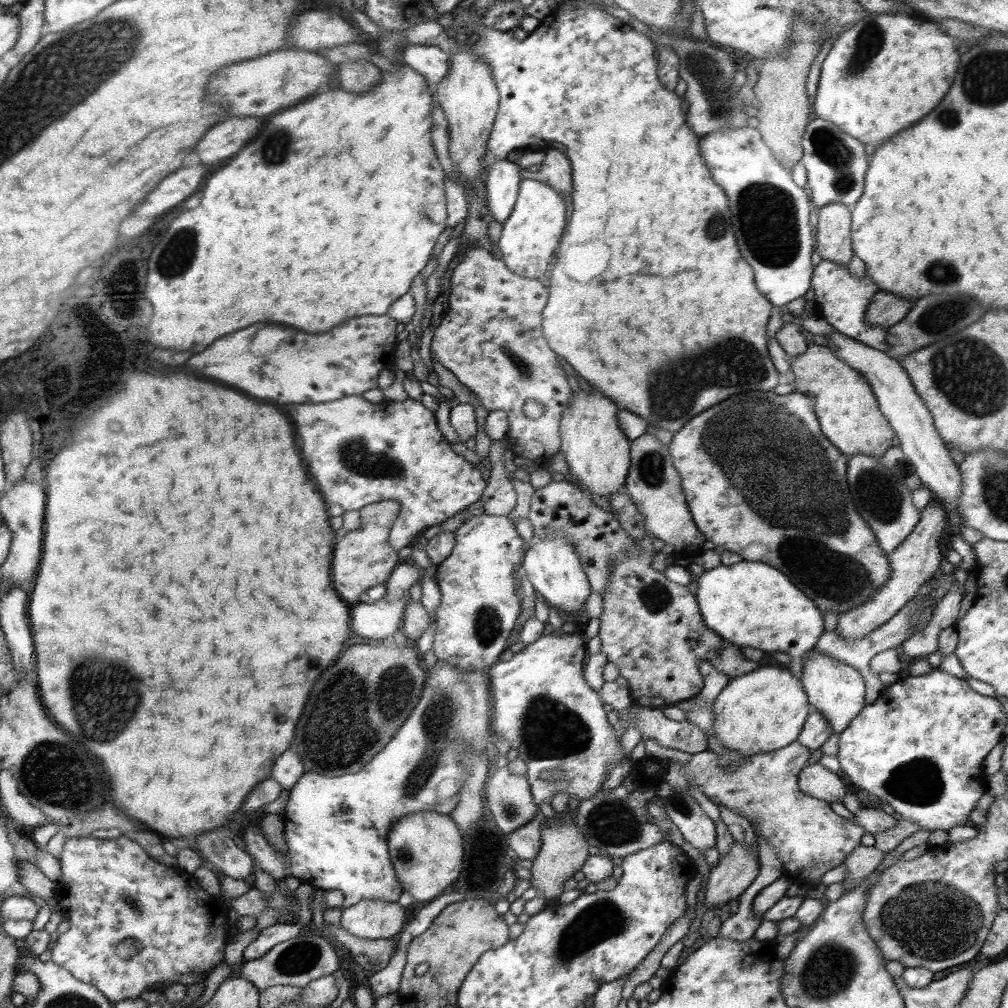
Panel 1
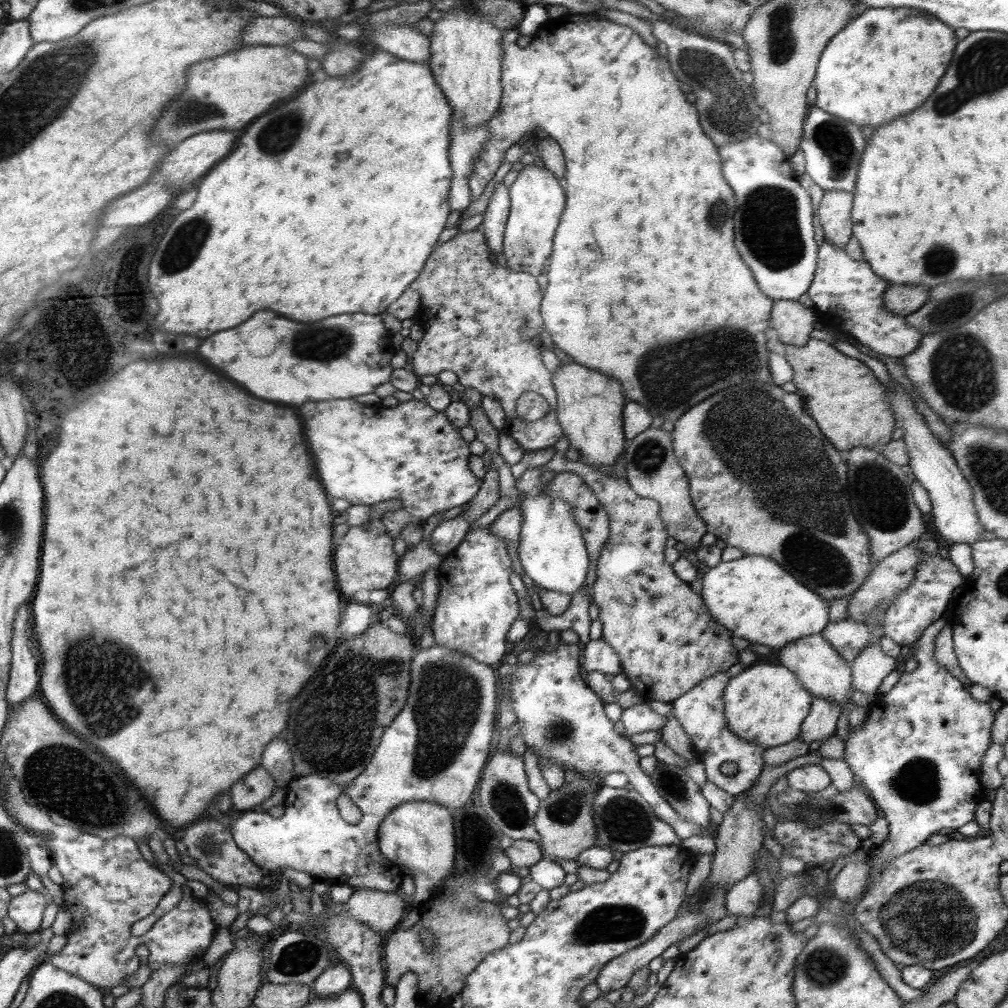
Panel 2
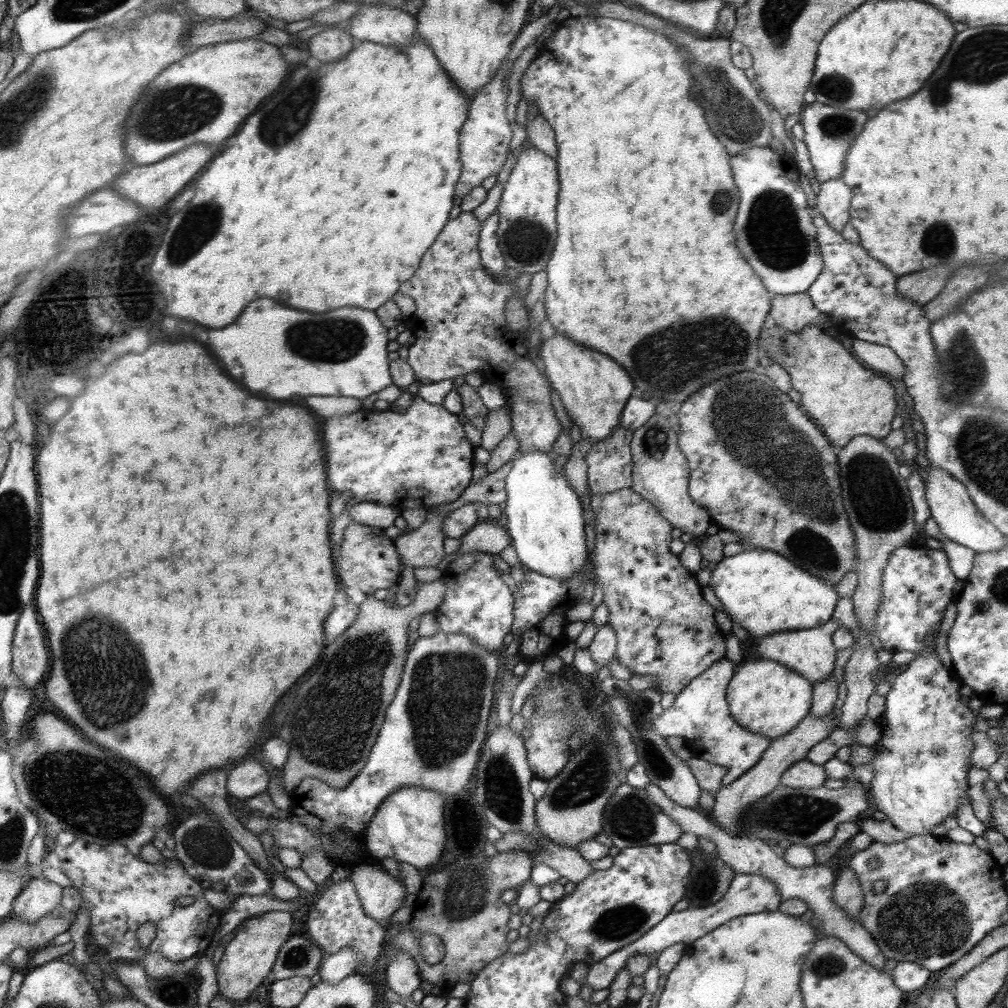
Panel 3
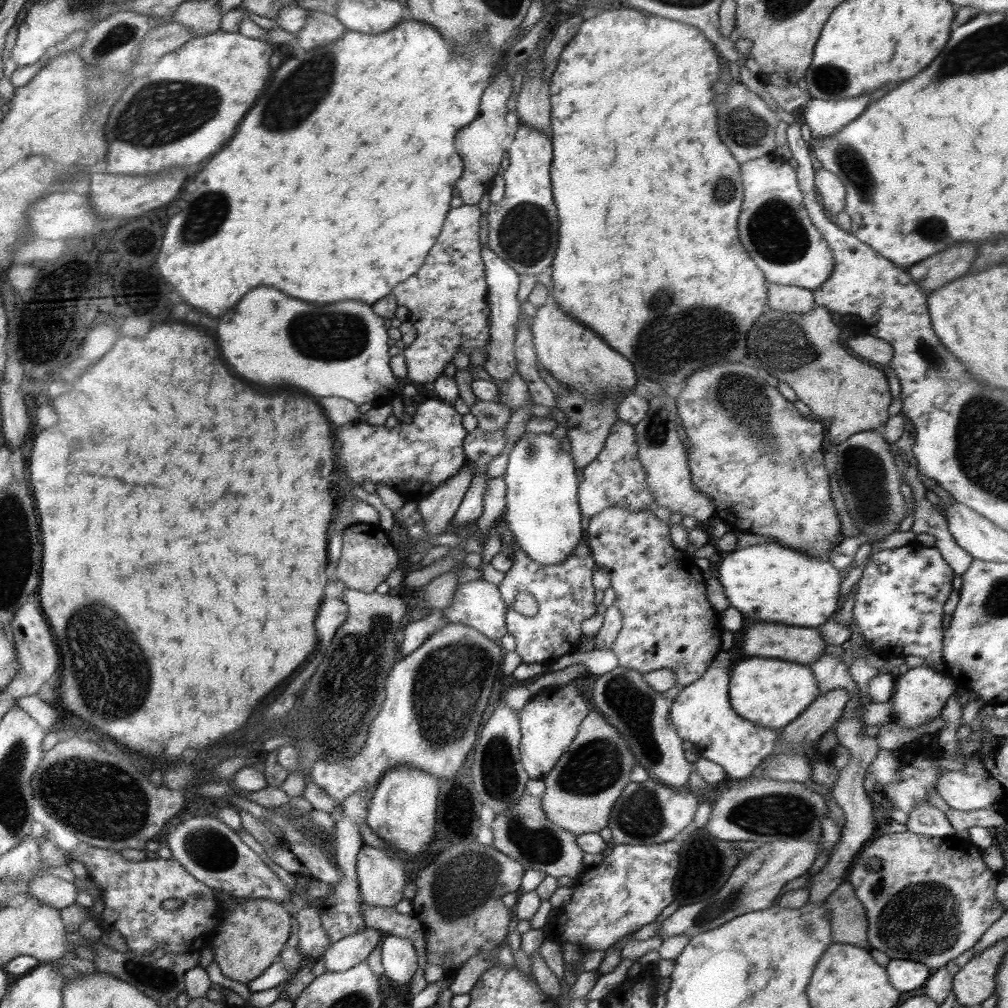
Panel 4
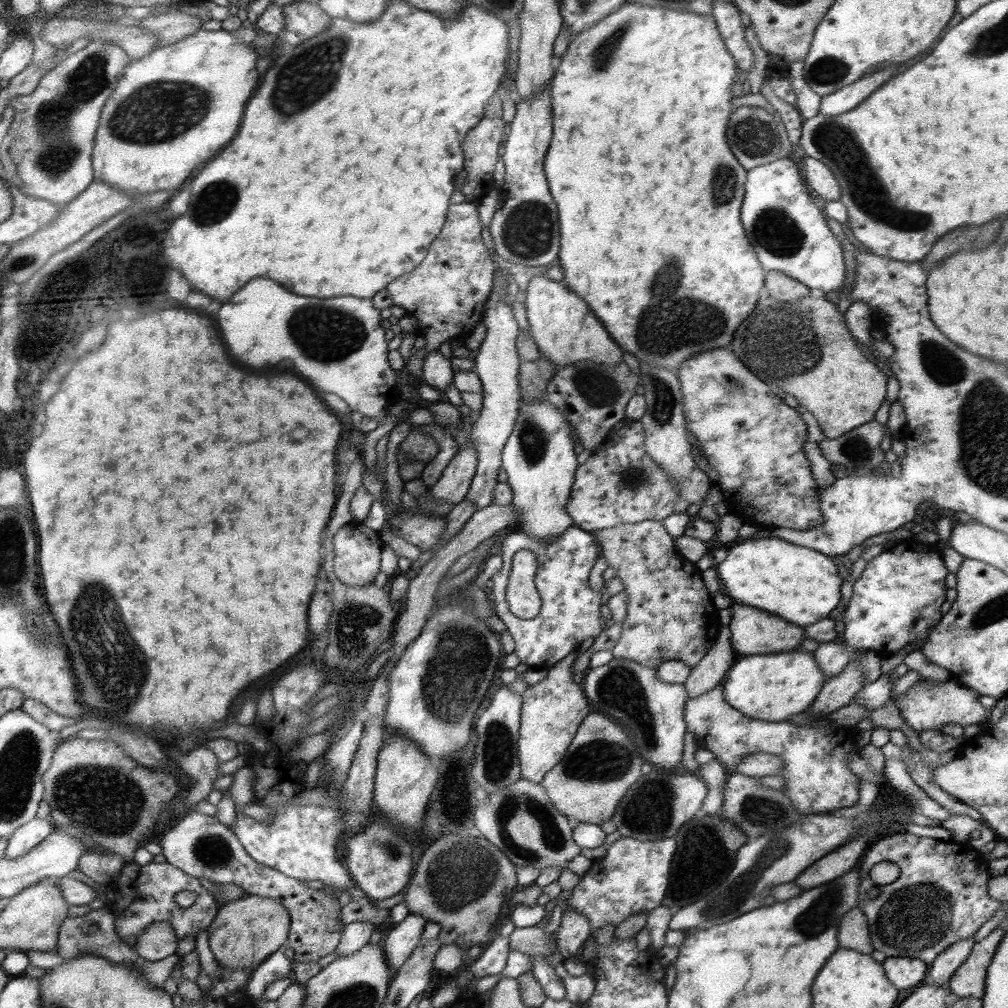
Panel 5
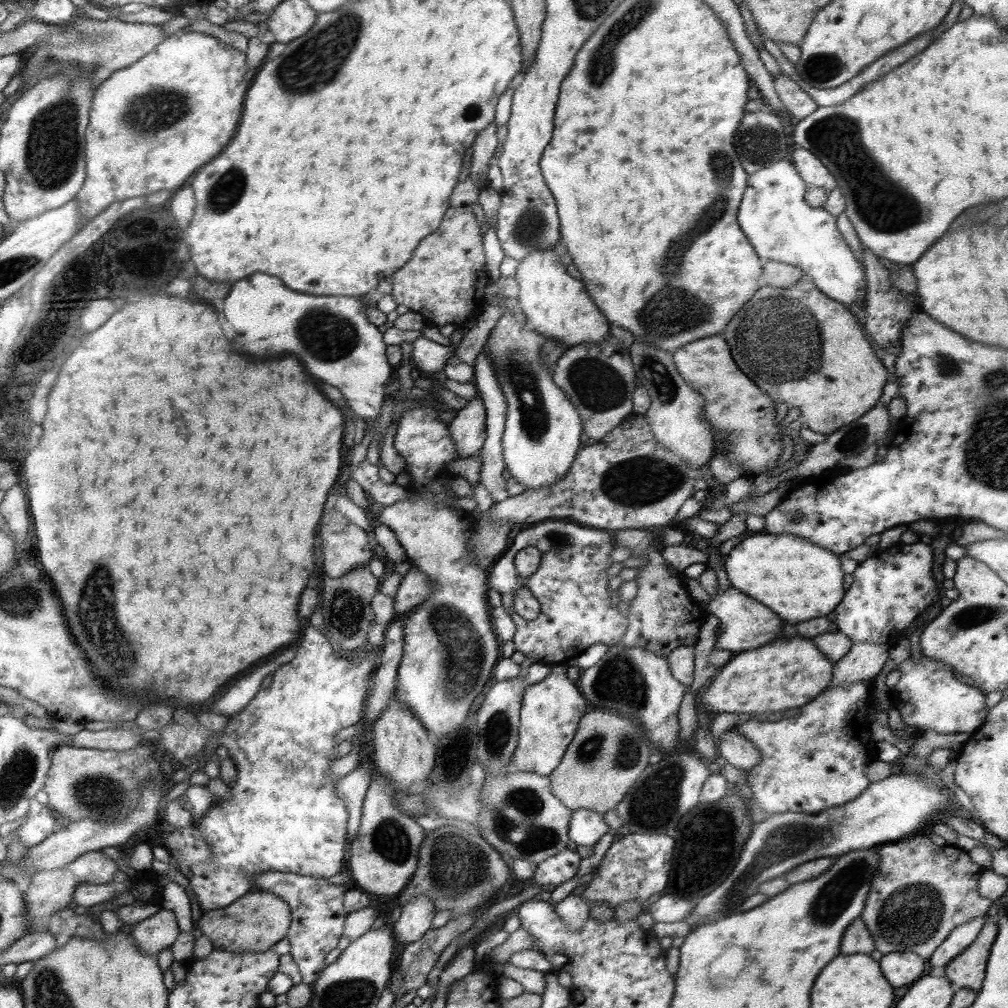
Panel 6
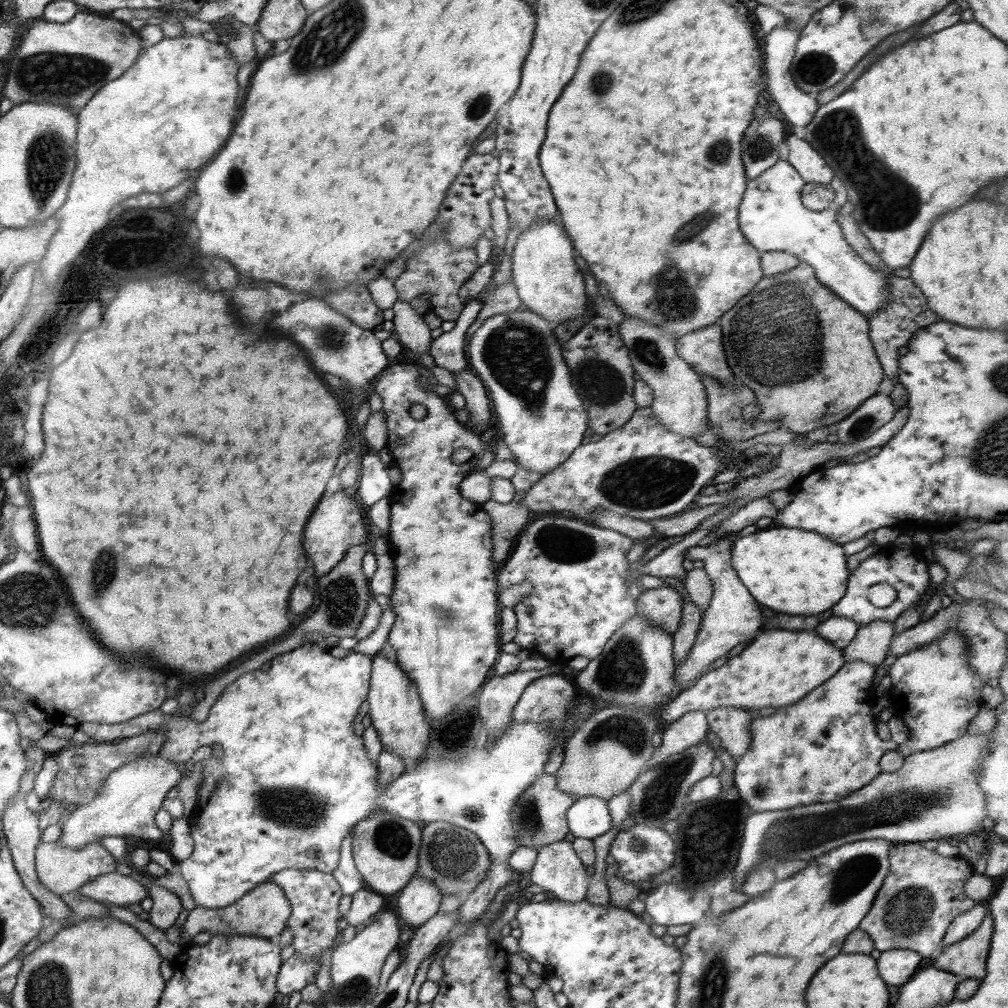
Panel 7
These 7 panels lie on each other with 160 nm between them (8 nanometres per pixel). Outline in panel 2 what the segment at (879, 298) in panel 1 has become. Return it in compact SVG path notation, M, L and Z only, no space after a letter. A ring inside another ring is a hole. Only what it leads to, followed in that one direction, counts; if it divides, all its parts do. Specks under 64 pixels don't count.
M891 283L884 291L881 308L906 318L929 299L929 290L930 287L924 284Z

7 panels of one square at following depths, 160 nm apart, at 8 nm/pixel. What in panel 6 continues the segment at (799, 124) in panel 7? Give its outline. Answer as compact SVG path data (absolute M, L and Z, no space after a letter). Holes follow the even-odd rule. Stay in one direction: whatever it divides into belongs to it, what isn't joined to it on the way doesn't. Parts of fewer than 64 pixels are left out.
M781 70L777 75L772 76L774 77L774 90L788 114L804 120L817 110L816 102L792 78L785 76Z

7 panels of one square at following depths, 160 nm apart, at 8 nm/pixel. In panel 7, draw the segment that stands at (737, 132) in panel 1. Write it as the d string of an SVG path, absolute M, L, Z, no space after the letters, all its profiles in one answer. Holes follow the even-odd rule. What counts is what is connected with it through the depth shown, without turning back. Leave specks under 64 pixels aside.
M778 159L758 178L747 180L739 204L739 227L743 236L756 250L787 252L813 268L820 284L866 316L883 309L888 303L887 274L878 272L848 244L833 208L816 212L801 201L801 191L807 183L785 159Z

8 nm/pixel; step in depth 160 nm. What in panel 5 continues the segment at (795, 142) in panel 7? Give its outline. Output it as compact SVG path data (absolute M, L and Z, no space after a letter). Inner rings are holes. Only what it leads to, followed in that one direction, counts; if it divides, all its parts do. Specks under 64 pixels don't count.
M805 156L802 162L803 178L810 192L816 198L839 200L841 189L836 178L832 175L831 168L811 156Z

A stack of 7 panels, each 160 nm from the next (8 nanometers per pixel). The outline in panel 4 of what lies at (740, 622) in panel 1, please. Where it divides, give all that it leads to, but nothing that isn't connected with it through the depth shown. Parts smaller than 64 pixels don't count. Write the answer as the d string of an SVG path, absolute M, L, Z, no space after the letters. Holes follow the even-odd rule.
M764 543L742 548L727 554L718 566L718 577L730 607L740 610L744 618L754 622L780 622L792 626L818 628L832 617L840 607L842 601L840 586L843 579L838 575L839 569L831 561L816 560L794 552L790 548L782 548L778 543Z

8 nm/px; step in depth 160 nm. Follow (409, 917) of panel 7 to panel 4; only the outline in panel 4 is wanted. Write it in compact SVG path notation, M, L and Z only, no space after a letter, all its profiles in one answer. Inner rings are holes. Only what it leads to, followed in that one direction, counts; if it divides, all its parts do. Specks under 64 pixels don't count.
M389 935L382 940L381 960L385 975L398 984L409 984L418 970L416 951L408 938Z

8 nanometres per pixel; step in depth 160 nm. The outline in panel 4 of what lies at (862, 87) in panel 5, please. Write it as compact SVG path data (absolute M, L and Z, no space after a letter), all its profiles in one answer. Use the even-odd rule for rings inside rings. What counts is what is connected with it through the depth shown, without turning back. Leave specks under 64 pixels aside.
M870 94L855 96L844 101L814 99L801 111L802 122L808 124L813 138L826 138L858 118L870 105Z

